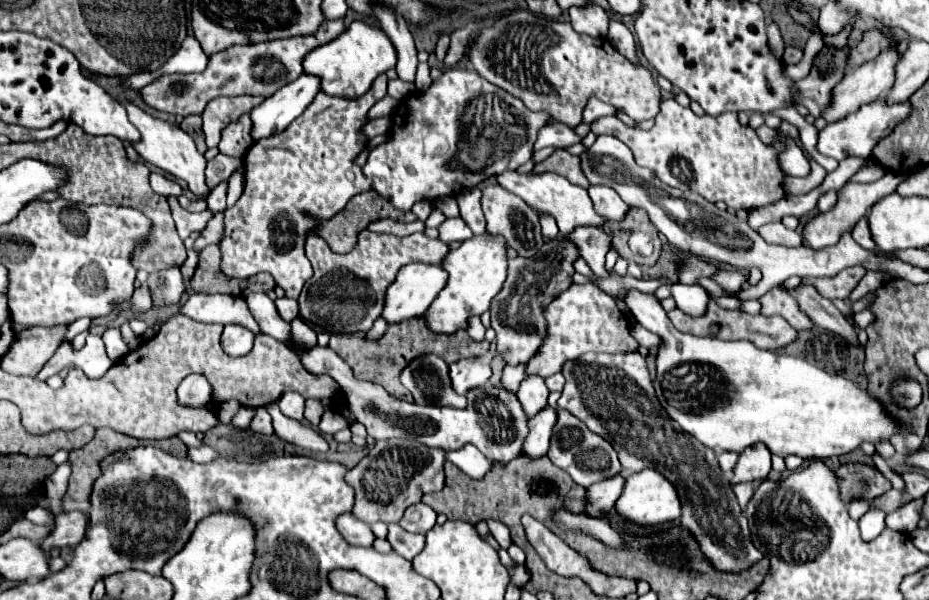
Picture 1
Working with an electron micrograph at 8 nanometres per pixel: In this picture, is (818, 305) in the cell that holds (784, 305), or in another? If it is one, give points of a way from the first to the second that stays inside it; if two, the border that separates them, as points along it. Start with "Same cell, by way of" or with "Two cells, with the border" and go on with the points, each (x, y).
Two cells, with the border (786, 290), (797, 302), (799, 309), (813, 321), (814, 326)

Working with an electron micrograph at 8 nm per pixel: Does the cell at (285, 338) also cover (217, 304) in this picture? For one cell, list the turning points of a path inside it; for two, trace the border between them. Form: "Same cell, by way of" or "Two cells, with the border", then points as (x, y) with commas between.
Two cells, with the border (246, 298), (249, 311), (259, 324), (259, 329), (262, 332)

